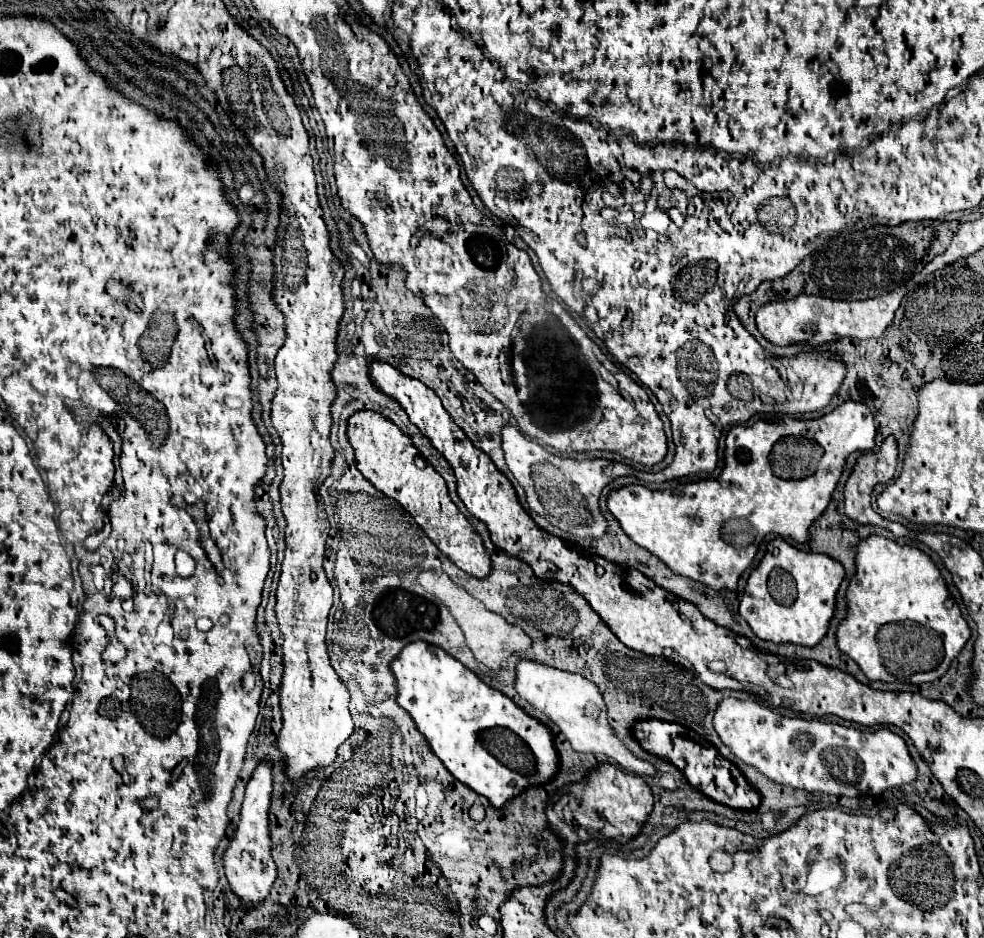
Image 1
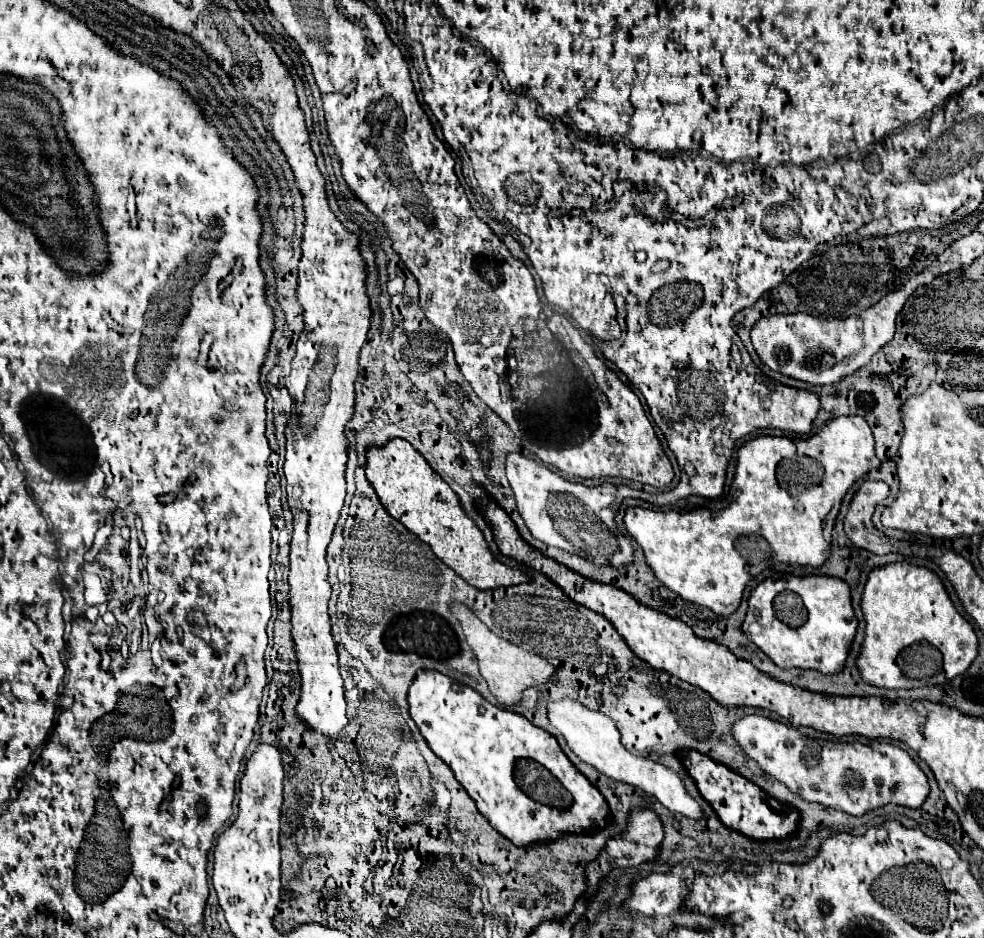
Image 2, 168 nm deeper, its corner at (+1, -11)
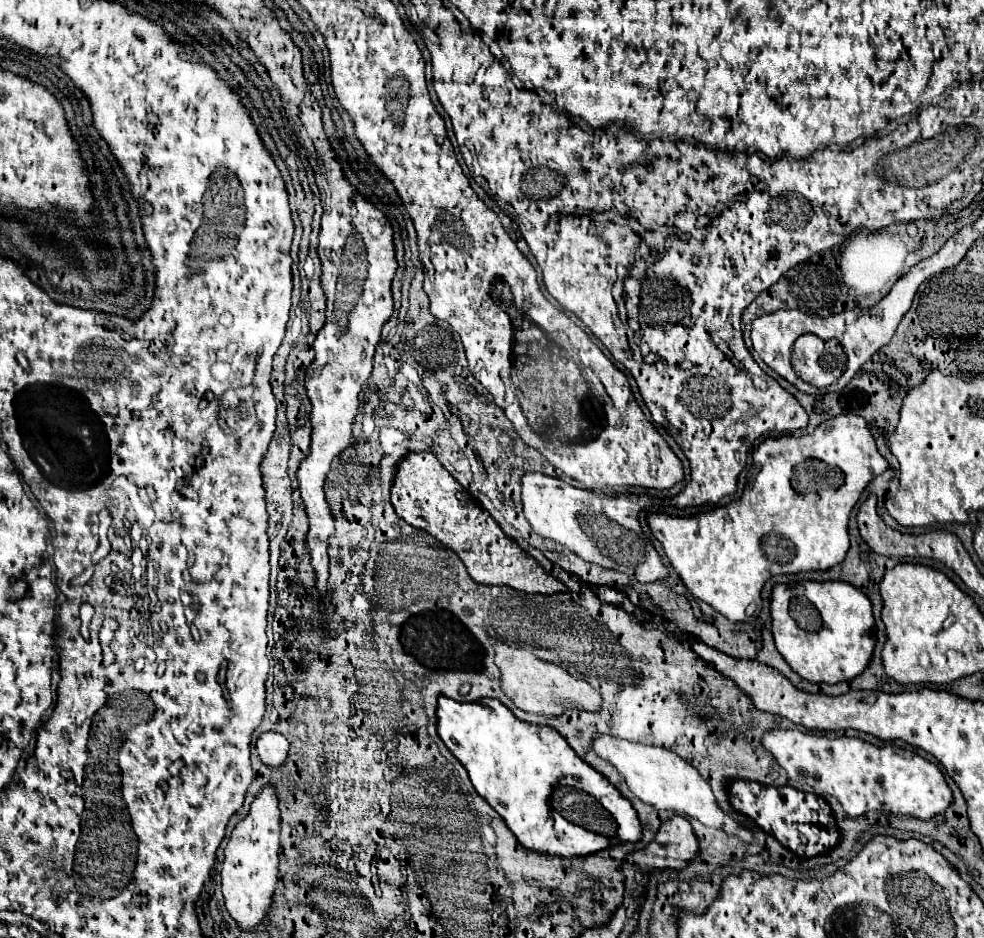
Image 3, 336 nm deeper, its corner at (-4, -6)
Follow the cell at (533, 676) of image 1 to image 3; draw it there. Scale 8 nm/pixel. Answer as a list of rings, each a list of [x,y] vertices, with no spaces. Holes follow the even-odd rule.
[[[599,735],[593,741],[593,749],[599,757],[603,757],[615,765],[615,769],[627,779],[629,789],[641,801],[645,801],[661,811],[677,811],[681,815],[693,817],[707,827],[723,829],[727,835],[735,835],[741,843],[753,841],[753,831],[747,825],[735,821],[733,817],[729,817],[721,811],[721,807],[717,805],[717,799],[711,791],[711,785],[707,785],[705,779],[699,775],[699,771],[693,765],[689,765],[687,761],[683,761],[679,755],[665,751],[661,747],[639,745],[639,743],[617,739],[611,735]]]

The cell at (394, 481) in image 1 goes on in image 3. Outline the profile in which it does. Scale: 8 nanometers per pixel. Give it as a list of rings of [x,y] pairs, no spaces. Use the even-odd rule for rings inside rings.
[[[409,453],[403,463],[399,463],[391,489],[391,501],[403,521],[415,529],[427,531],[439,543],[459,553],[473,581],[481,585],[507,585],[523,593],[541,595],[569,591],[503,533],[489,511],[473,499],[473,495],[437,461],[433,453]]]

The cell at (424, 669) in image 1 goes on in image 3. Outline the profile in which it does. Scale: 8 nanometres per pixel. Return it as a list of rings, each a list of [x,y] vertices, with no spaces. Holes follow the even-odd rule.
[[[439,697],[437,717],[443,743],[463,763],[477,793],[503,817],[523,847],[559,857],[587,857],[621,843],[637,843],[643,839],[641,821],[629,799],[625,799],[607,777],[585,763],[553,727],[519,721],[497,699],[455,703],[453,699]]]

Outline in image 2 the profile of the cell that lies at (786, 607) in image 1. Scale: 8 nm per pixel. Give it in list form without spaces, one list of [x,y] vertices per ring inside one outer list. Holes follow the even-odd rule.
[[[784,574],[782,578],[774,580],[774,578],[766,578],[764,582],[760,582],[752,594],[750,594],[750,600],[748,600],[748,612],[746,612],[746,618],[744,618],[744,634],[780,668],[812,668],[812,670],[818,670],[818,672],[838,672],[842,670],[842,664],[846,660],[846,654],[848,654],[848,648],[854,640],[854,634],[856,634],[856,618],[854,618],[854,610],[852,610],[852,604],[850,604],[850,588],[848,584],[842,580],[842,578],[834,578],[834,576],[792,576],[792,574]]]

